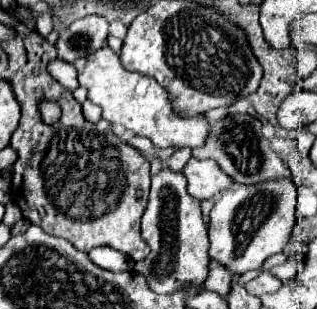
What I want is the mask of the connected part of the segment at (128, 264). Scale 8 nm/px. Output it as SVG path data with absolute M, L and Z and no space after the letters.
M113 247L91 249L89 257L95 261L95 265L101 265L103 269L115 269L115 271L133 269L133 261L129 257L125 257L125 253L113 249Z

